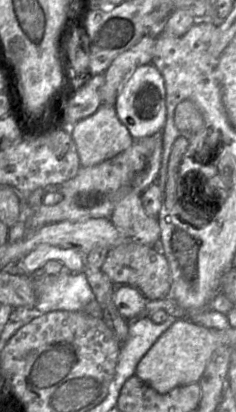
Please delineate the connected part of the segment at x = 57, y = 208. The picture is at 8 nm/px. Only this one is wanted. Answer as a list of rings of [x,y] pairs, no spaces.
[[[162,131],[134,140],[125,151],[97,165],[81,166],[72,179],[59,185],[61,200],[54,205],[32,209],[27,225],[36,229],[62,221],[84,221],[91,218],[110,218],[116,204],[130,193],[142,194],[157,181],[163,150]]]

